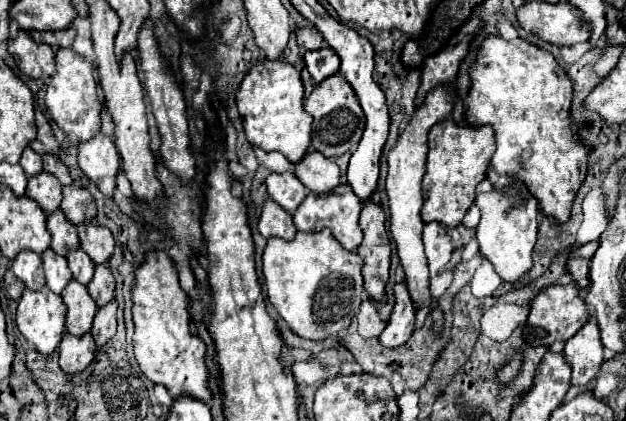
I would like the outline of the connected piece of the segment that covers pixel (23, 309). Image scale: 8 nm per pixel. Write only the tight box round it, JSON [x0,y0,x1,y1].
[16,289,66,355]

